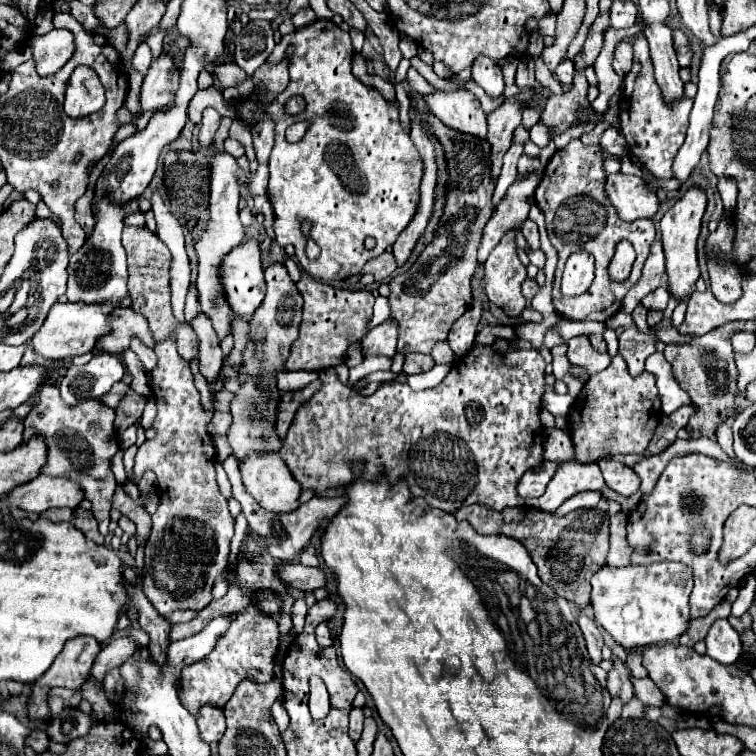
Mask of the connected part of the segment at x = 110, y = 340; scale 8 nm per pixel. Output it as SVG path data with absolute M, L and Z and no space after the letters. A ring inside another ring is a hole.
M133 309L111 311L109 313L109 325L111 325L111 331L107 335L101 335L97 339L97 343L95 343L97 351L119 355L125 349L129 349L129 341L133 337L139 337L149 347L155 347L153 335L151 335L151 331L147 327L145 317L137 315Z

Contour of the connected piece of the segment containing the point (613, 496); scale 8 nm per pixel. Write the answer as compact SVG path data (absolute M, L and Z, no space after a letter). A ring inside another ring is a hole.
M563 461L563 463L559 463L557 473L549 481L547 491L537 499L529 499L527 505L537 507L541 511L555 511L571 495L575 495L579 491L589 491L589 489L601 491L604 498L619 502L623 513L627 516L637 507L637 503L641 499L641 491L633 493L631 497L623 497L612 489L608 489L597 463Z

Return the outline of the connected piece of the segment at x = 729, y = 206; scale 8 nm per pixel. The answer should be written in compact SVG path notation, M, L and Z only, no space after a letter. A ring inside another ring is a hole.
M719 177L717 191L721 193L721 199L723 199L727 215L731 215L735 211L735 203L737 203L737 195L739 195L735 179L731 179L731 177Z

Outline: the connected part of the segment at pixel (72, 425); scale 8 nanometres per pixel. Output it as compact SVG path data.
M43 385L39 391L39 405L35 405L31 413L25 417L25 433L23 433L23 443L29 441L33 435L43 437L47 445L47 463L43 465L41 473L57 475L61 471L61 477L79 483L79 487L85 493L85 499L89 499L93 505L91 511L103 535L109 535L111 501L117 487L117 481L109 467L109 459L119 449L113 419L115 411L107 407L101 399L87 399L75 407L67 407L59 397L57 387Z

